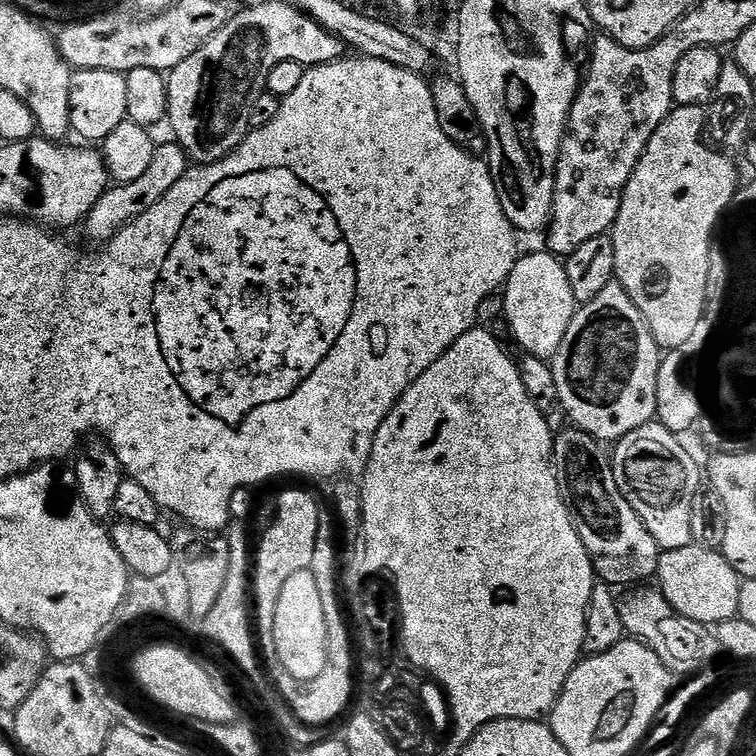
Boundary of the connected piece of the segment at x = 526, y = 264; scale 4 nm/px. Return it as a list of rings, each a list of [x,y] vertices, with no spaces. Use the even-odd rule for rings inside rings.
[[[547,250],[532,252],[529,256],[521,255],[516,261],[514,270],[508,276],[502,289],[504,296],[504,316],[508,319],[508,328],[512,336],[524,347],[523,351],[530,356],[537,356],[551,361],[552,356],[562,346],[562,338],[566,338],[566,330],[570,330],[570,322],[578,307],[573,292],[570,290],[570,278],[566,278],[564,264]]]

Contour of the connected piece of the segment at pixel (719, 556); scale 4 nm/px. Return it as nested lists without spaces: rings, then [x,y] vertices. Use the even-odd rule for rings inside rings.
[[[695,542],[686,548],[661,551],[656,576],[660,591],[678,614],[709,626],[737,619],[738,590],[742,577],[736,573],[734,566],[730,566],[730,562],[726,562],[723,551]]]

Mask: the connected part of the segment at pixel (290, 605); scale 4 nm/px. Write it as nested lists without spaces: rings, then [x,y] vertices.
[[[311,568],[298,570],[298,574],[293,574],[286,581],[286,586],[282,586],[282,594],[278,594],[278,606],[274,610],[274,646],[271,651],[276,655],[277,662],[293,676],[293,681],[307,682],[318,678],[318,674],[326,670],[326,610],[322,610],[322,597]]]

